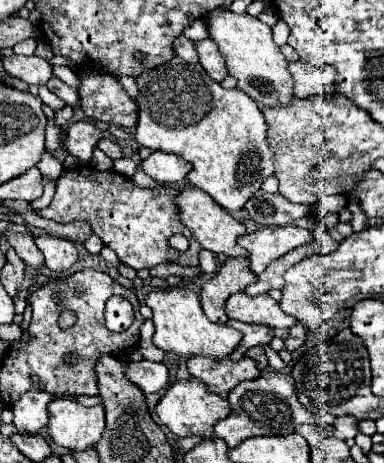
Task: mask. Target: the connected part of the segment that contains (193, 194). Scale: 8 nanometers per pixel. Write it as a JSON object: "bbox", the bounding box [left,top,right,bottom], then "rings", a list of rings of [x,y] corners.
{"bbox":[177,187,249,257],"rings":[[[195,187],[181,189],[181,195],[177,195],[177,205],[181,211],[181,221],[191,229],[195,239],[201,243],[203,249],[209,249],[213,253],[225,253],[227,257],[247,257],[249,253],[237,245],[237,237],[245,235],[247,229],[241,221],[233,219],[223,207],[219,207],[207,193]]]}

